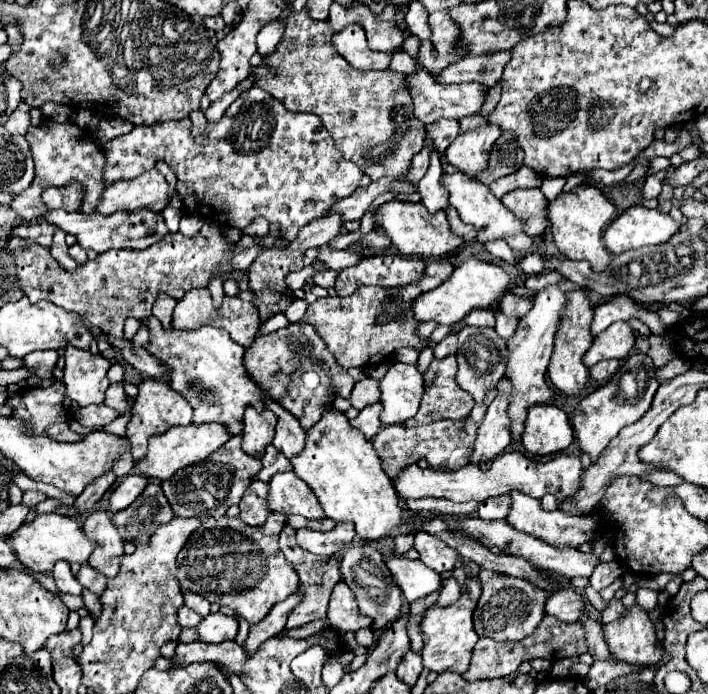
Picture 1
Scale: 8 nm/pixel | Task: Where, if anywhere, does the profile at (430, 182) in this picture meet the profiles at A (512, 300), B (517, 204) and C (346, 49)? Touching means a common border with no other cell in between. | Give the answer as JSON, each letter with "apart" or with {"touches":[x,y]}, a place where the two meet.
{"A":"apart","B":"apart","C":"apart"}

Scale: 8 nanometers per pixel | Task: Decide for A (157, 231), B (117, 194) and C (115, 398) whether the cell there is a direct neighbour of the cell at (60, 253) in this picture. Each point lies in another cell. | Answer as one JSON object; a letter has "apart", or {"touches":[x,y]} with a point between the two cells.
{"A":{"touches":[62,229]},"B":"apart","C":"apart"}

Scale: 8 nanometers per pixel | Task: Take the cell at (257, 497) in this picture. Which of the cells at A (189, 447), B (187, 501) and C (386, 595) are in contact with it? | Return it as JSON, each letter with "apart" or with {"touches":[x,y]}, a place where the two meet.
{"A":"apart","B":{"touches":[245,490]},"C":"apart"}

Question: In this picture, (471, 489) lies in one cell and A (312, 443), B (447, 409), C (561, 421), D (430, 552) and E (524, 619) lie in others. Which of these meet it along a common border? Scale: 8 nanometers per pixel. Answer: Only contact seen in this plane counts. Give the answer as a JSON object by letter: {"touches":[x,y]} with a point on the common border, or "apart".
{"A":{"touches":[395,489]},"B":"apart","C":{"touches":[542,458]},"D":"apart","E":"apart"}

